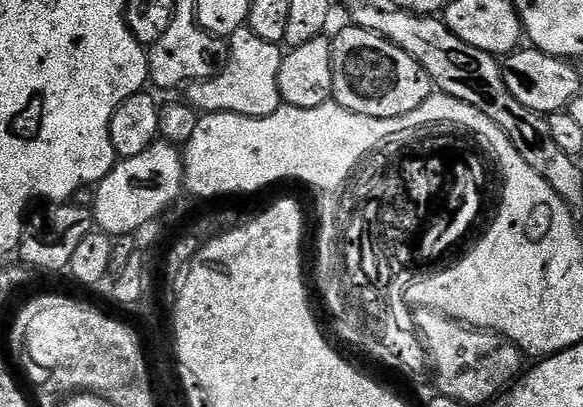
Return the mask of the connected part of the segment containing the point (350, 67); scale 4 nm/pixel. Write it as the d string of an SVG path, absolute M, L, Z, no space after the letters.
M354 26L334 33L333 100L342 108L357 114L369 114L369 118L401 118L401 114L417 110L432 91L427 71L385 37Z

